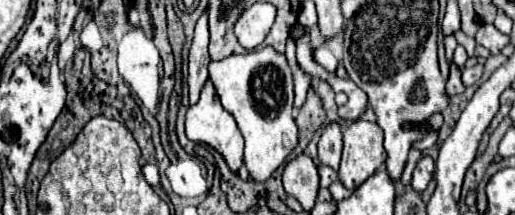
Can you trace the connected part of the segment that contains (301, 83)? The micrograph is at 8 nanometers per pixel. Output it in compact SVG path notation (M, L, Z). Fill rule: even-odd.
M298 68L294 72L294 92L296 92L294 106L296 106L296 110L306 102L306 94L310 88L312 88L312 76L308 76L304 70Z

